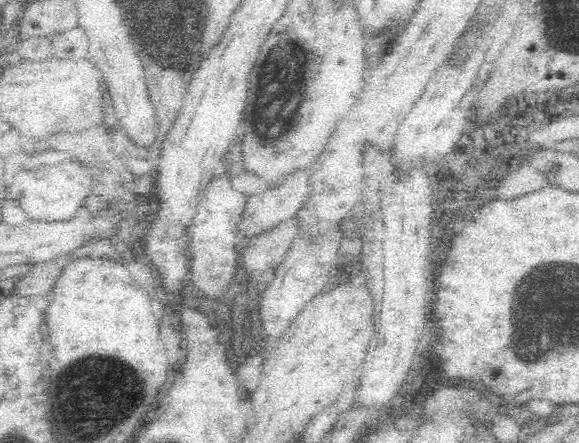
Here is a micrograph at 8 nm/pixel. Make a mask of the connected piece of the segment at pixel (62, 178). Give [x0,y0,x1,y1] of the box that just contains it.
[8,162,90,220]

